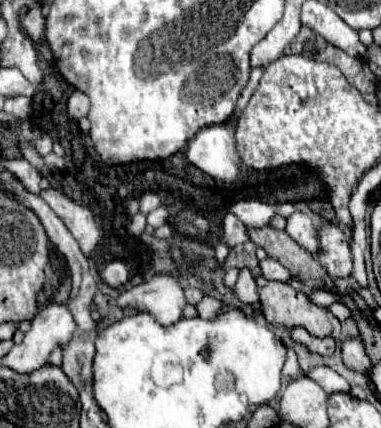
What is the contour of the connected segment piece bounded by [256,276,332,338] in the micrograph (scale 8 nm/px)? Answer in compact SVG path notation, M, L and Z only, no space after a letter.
M258 276L258 278L256 278L256 284L258 284L258 294L260 294L262 314L264 314L264 318L266 318L270 324L274 324L274 326L278 326L278 328L302 326L302 328L306 328L312 336L318 336L318 338L330 336L332 324L330 324L330 320L328 320L328 310L326 310L326 308L320 308L320 306L316 306L316 304L312 304L304 292L294 290L294 288L292 288L290 284L286 284L286 282L266 280L264 276Z

